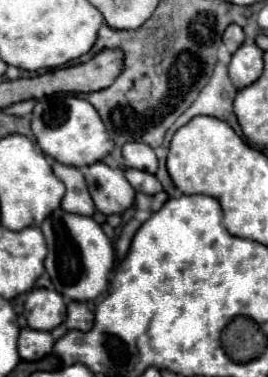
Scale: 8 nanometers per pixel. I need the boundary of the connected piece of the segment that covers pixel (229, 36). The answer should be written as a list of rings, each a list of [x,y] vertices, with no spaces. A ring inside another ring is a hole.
[[[231,23],[231,25],[225,29],[225,33],[223,33],[223,43],[225,43],[225,47],[227,47],[231,53],[235,53],[243,41],[245,41],[243,29],[241,29],[239,25]]]

